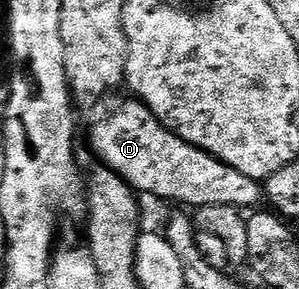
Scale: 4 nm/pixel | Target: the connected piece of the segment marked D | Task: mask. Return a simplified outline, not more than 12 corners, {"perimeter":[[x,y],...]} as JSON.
{"perimeter":[[145,103],[93,125],[133,191],[191,209],[261,206],[262,187]]}

